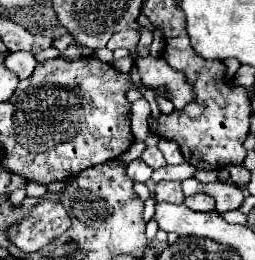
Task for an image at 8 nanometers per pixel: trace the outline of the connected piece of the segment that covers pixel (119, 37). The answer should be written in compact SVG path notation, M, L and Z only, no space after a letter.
M122 30L122 32L116 32L110 42L108 42L108 48L110 50L116 50L116 48L126 48L130 52L130 58L136 58L136 46L138 46L138 40L140 40L140 32L134 32L134 30Z

